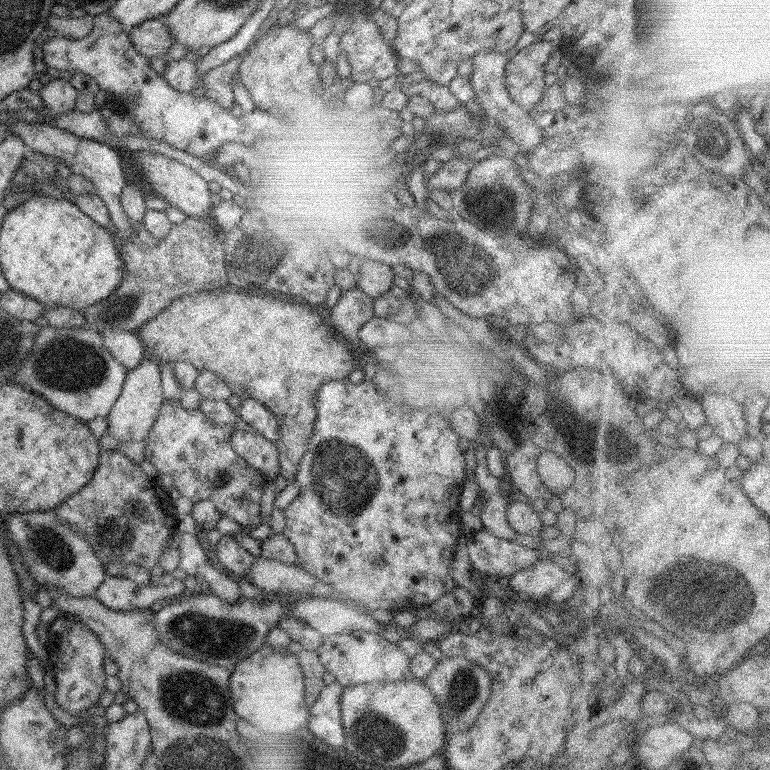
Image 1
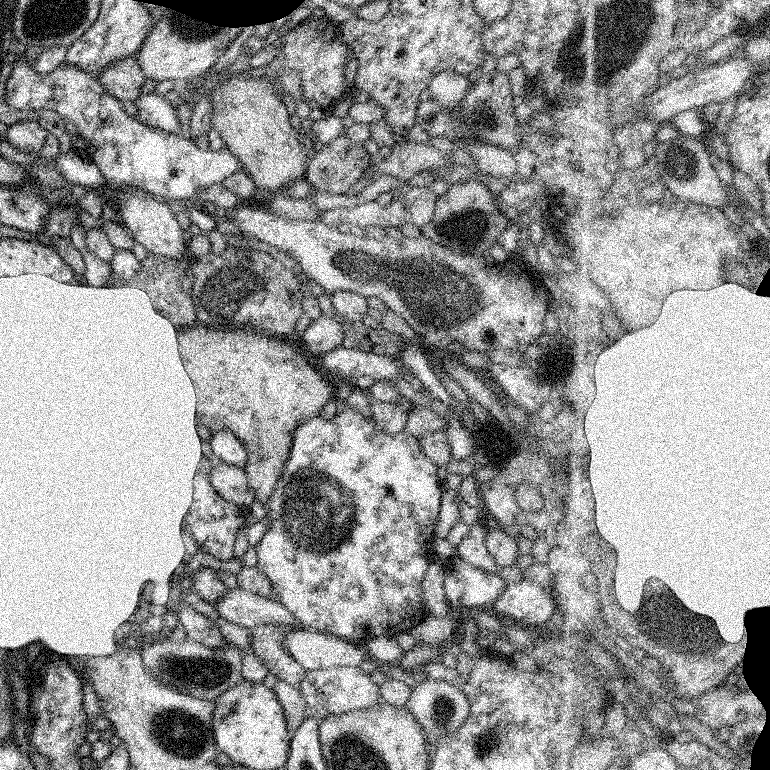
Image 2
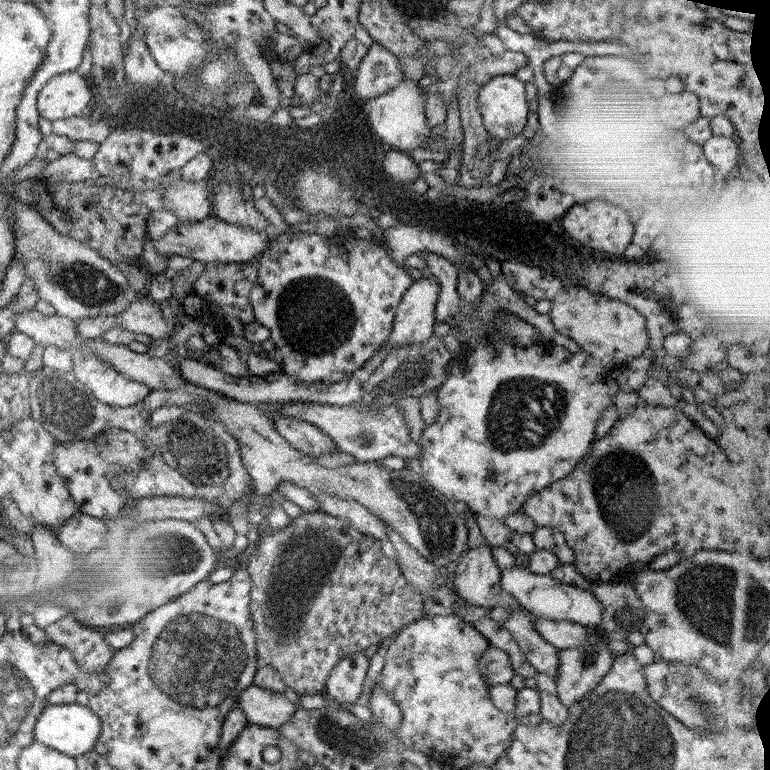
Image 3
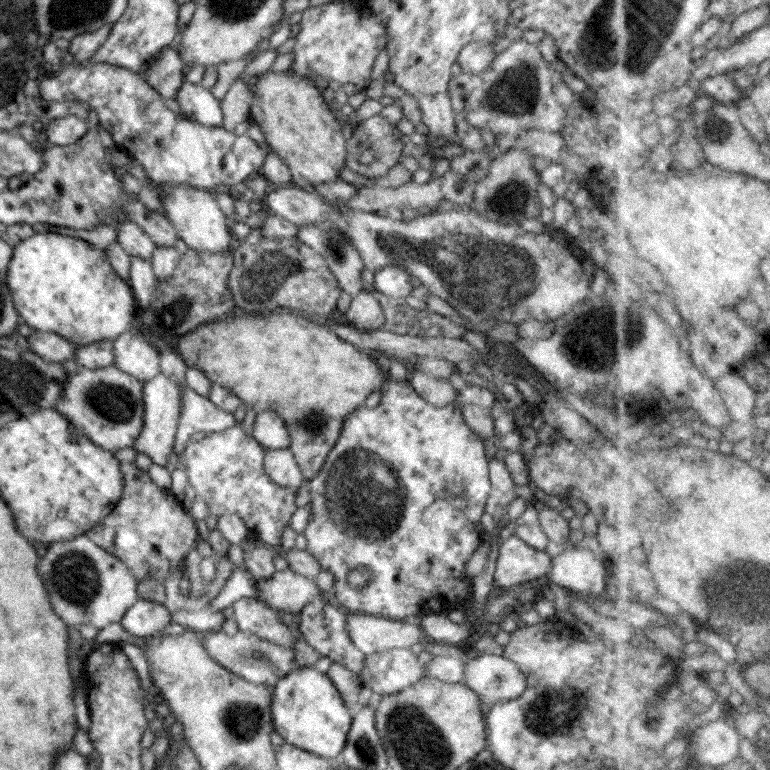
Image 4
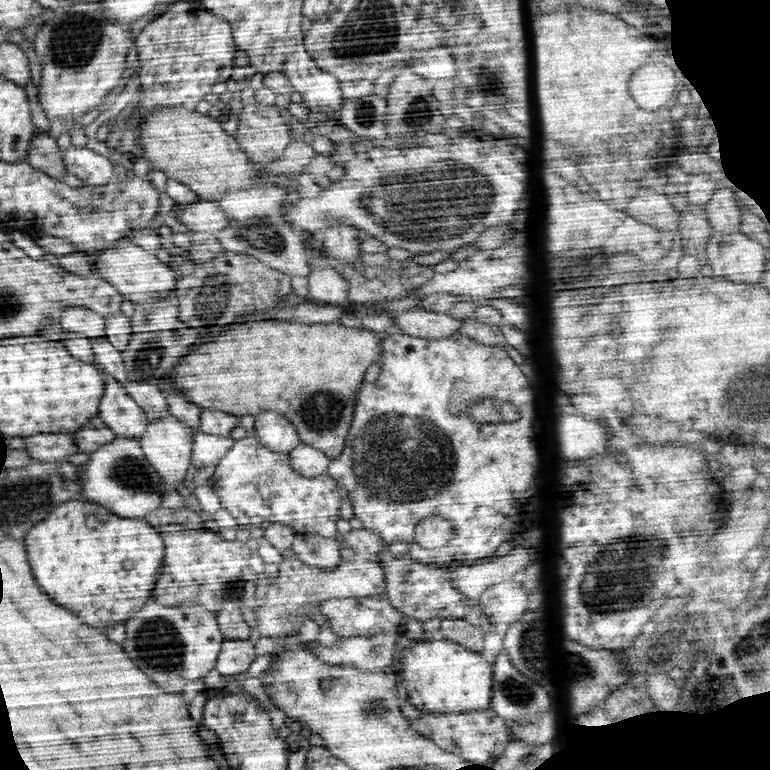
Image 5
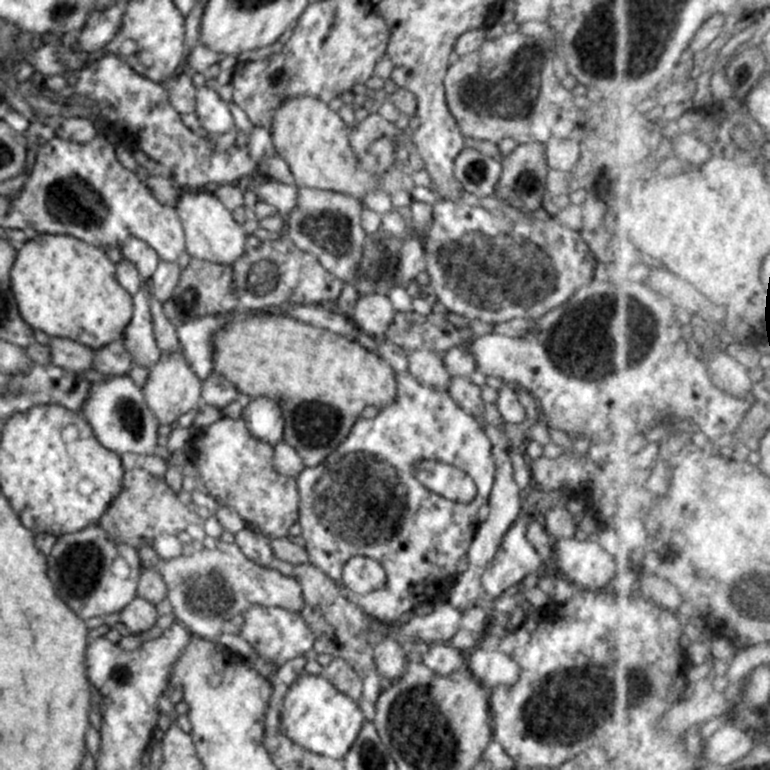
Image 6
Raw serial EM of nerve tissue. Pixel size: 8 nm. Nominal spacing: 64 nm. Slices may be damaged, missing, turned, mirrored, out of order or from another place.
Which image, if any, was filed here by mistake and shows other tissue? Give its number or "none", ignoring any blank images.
3

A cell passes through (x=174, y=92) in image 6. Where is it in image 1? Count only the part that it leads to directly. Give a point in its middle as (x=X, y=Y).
(x=152, y=40)

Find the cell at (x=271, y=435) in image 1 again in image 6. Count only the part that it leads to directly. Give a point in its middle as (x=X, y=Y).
(x=262, y=416)

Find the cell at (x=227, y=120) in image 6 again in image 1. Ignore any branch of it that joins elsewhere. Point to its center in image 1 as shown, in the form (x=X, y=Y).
(x=181, y=74)

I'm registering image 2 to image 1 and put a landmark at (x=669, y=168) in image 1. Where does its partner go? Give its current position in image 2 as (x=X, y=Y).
(x=636, y=192)

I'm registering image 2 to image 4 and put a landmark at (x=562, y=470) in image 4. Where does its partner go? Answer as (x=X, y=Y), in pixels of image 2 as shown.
(x=515, y=494)

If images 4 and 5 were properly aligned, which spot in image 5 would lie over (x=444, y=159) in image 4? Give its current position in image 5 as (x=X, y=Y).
(x=335, y=117)

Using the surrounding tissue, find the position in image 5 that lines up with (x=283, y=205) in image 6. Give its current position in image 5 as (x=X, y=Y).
(x=201, y=224)

